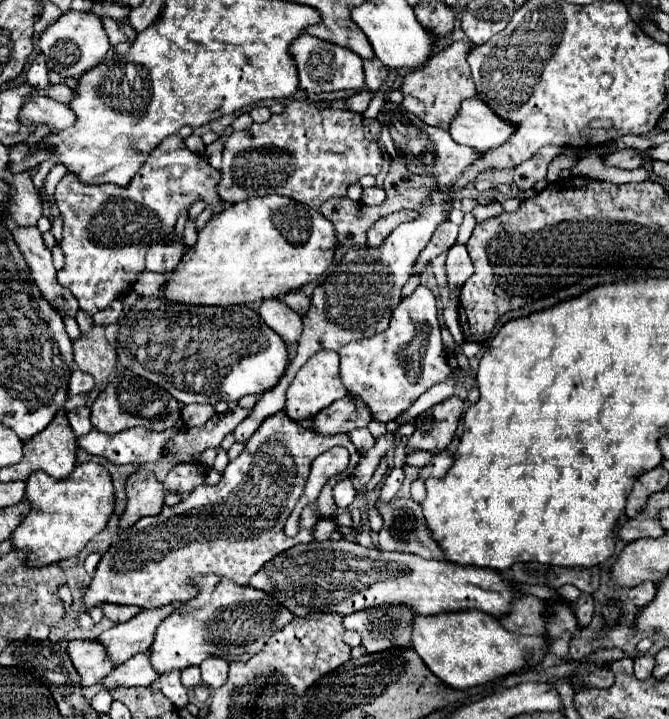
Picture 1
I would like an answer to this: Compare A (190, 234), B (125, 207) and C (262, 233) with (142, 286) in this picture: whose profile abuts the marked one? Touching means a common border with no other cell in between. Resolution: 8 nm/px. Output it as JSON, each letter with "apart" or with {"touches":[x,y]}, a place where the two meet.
{"A":"apart","B":{"touches":[136,276]},"C":{"touches":[163,285]}}

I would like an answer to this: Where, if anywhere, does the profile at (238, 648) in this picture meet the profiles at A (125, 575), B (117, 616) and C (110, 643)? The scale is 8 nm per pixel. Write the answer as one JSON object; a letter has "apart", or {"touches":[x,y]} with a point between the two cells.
{"A":{"touches":[227,578]},"B":"apart","C":{"touches":[159,625]}}

